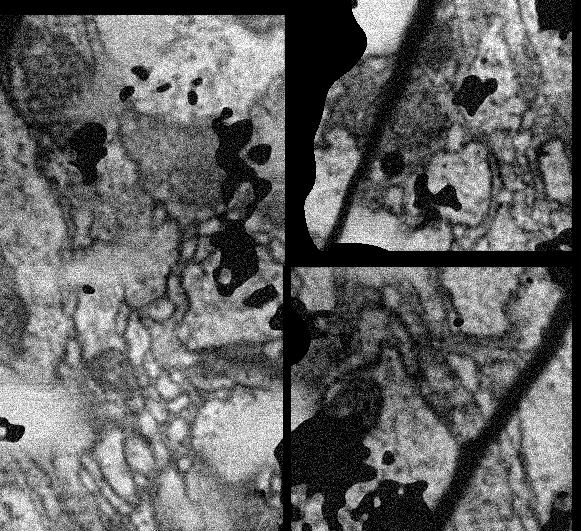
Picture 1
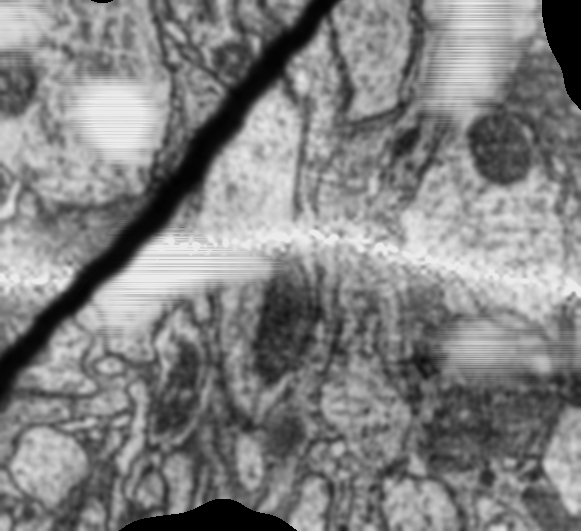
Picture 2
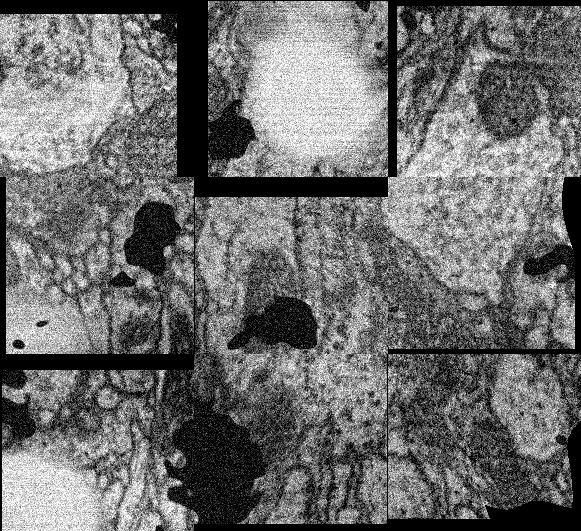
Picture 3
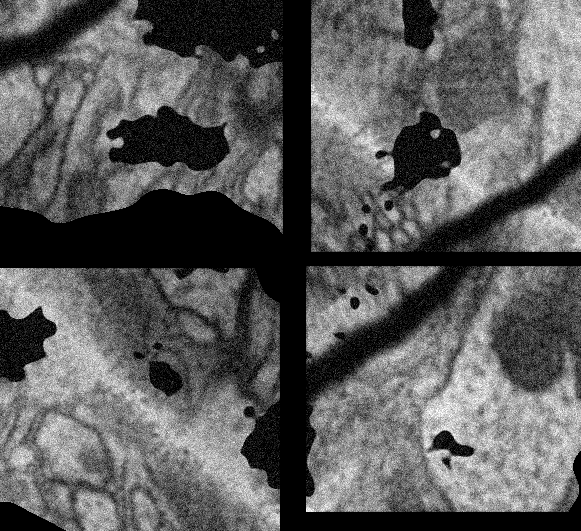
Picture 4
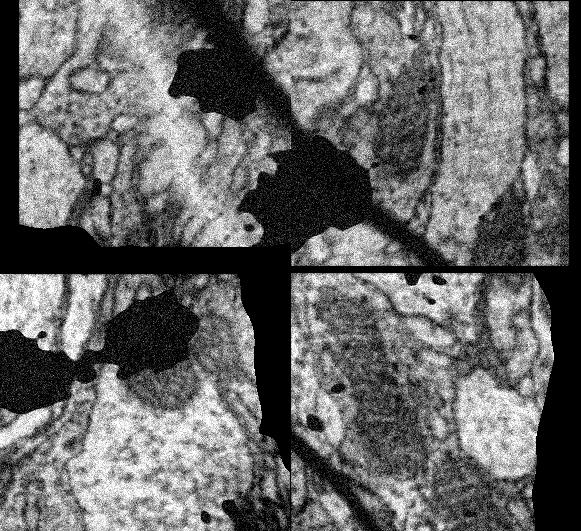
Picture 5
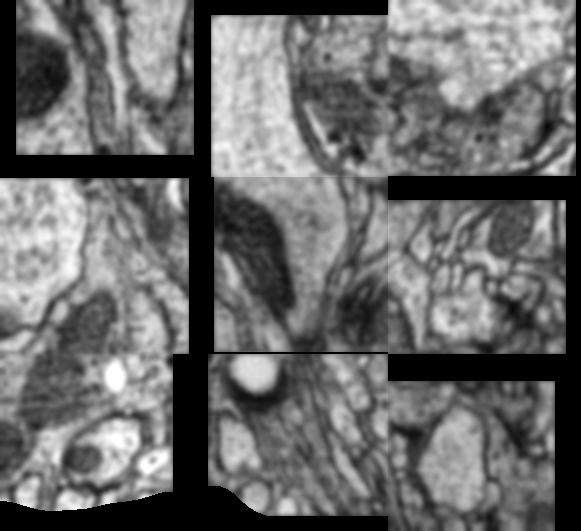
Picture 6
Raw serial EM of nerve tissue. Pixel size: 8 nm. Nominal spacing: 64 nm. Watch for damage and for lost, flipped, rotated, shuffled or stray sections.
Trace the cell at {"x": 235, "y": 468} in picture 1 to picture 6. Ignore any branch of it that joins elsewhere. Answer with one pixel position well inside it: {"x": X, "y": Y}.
{"x": 451, "y": 469}

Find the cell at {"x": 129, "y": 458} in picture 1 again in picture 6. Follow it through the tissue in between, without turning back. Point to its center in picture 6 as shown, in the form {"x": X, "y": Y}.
{"x": 383, "y": 421}

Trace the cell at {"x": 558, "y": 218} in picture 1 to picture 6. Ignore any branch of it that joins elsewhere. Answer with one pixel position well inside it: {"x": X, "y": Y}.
{"x": 255, "y": 493}

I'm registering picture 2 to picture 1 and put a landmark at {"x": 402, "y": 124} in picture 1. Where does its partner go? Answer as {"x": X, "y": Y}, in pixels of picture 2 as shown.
{"x": 468, "y": 439}

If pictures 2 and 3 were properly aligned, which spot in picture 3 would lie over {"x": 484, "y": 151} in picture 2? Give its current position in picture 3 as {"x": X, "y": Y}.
{"x": 493, "y": 106}

